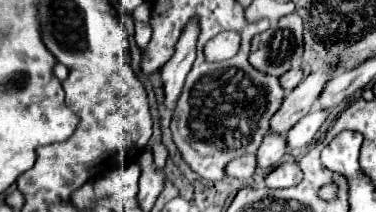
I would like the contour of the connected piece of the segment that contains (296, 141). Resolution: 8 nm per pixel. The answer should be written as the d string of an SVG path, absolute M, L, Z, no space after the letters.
M314 110L308 116L304 116L290 132L288 132L288 146L290 148L302 148L314 140L314 134L322 126L322 122L328 118L330 110Z

